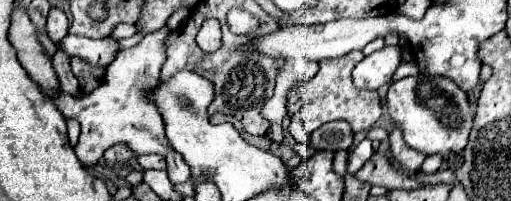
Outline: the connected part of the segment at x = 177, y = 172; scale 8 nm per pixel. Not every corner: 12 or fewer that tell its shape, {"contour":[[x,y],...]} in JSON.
{"contour":[[170,28],[118,52],[92,94],[52,98],[82,126],[84,166],[106,148],[162,154],[172,184],[188,164],[166,140],[150,92]]}

